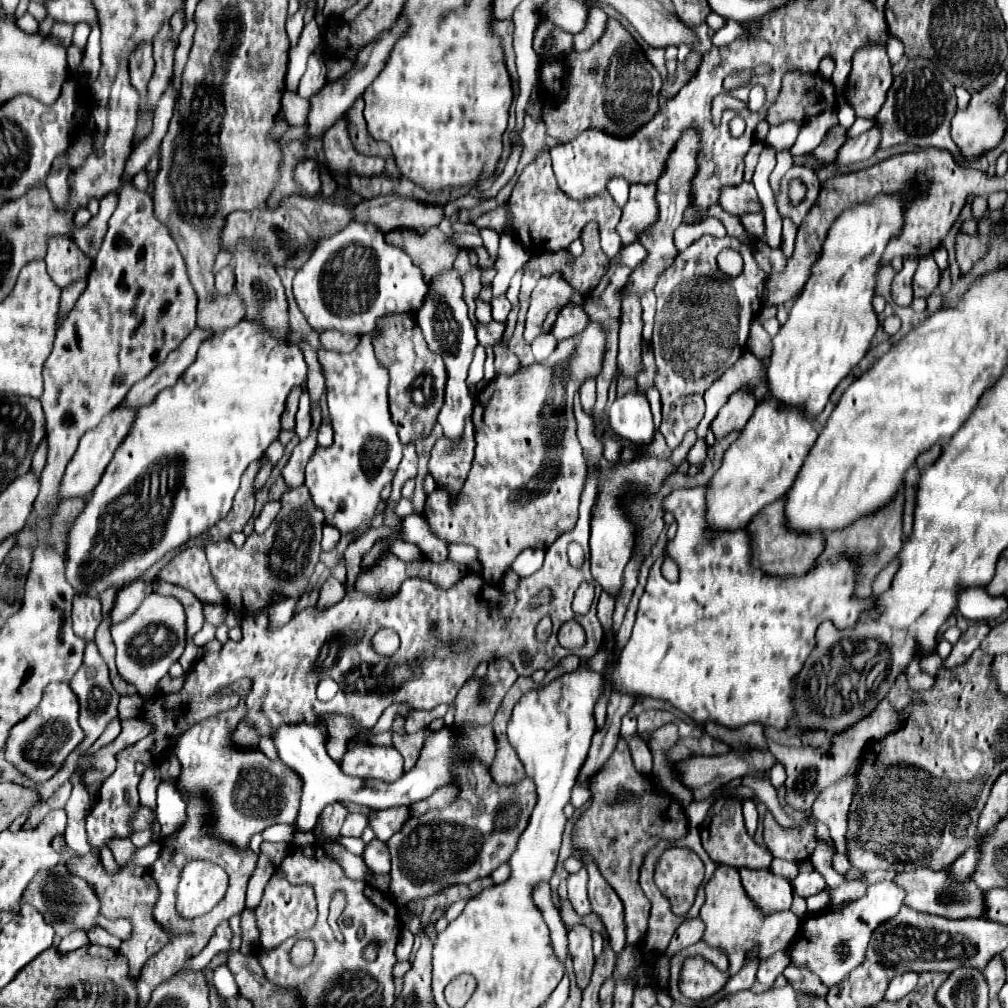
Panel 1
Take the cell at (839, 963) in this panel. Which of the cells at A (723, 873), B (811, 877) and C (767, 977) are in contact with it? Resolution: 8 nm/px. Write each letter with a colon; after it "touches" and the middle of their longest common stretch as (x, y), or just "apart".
A: touches (793, 937)
B: apart
C: touches (788, 956)

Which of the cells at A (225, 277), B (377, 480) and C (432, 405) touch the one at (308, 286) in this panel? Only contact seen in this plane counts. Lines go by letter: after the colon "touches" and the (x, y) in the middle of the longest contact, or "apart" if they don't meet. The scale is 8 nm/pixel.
A: apart
B: touches (368, 332)
C: touches (382, 318)

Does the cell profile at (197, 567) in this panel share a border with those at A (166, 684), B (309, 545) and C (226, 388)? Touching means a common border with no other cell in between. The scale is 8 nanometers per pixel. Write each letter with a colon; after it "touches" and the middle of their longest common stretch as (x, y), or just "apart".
A: apart
B: touches (213, 577)
C: touches (181, 548)

